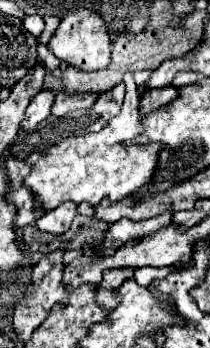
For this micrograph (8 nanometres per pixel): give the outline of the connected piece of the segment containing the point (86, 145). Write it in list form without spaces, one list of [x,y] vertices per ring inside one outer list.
[[[124,73],[124,85],[126,97],[122,103],[122,111],[120,115],[110,119],[102,131],[82,137],[68,137],[46,151],[36,151],[26,157],[26,163],[32,165],[32,171],[24,179],[24,185],[42,205],[42,213],[52,211],[64,201],[72,201],[76,205],[80,205],[82,201],[98,205],[104,197],[108,197],[110,201],[122,201],[124,197],[128,197],[128,193],[132,193],[132,189],[140,189],[140,185],[144,185],[144,181],[152,177],[160,145],[124,145],[132,137],[142,133],[138,113],[138,85],[134,81],[134,73]]]

